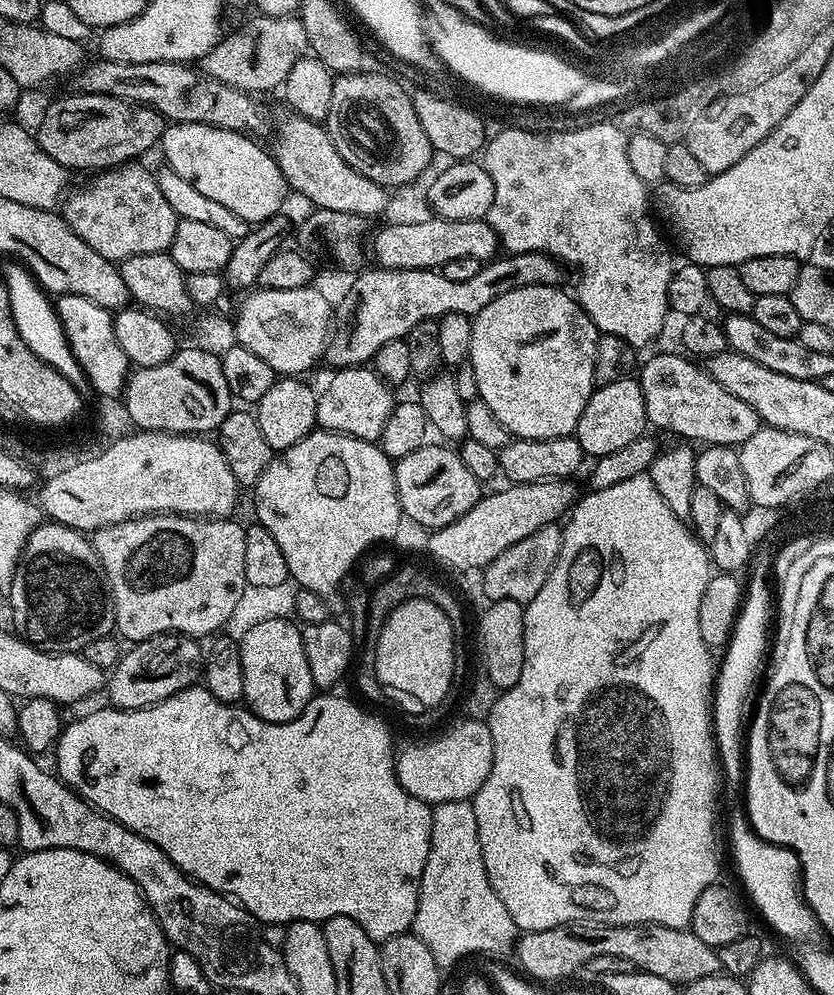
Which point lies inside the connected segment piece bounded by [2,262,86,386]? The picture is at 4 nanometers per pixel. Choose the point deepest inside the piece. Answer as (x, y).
(36, 318)

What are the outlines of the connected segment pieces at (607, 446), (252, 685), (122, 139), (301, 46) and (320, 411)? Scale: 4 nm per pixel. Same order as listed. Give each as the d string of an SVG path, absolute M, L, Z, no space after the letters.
M631 379L613 380L611 384L600 384L593 391L590 402L582 410L574 433L580 443L581 453L585 457L599 458L613 454L622 446L629 445L645 431L642 398L638 394L638 386Z
M291 619L258 622L239 641L244 675L244 700L261 720L285 724L296 720L312 701L314 685L304 649L304 638Z
M78 90L73 91L74 94L70 94L68 96L64 96L62 98L58 98L52 101L44 110L44 114L40 120L40 124L38 126L38 130L36 129L36 137L39 142L40 148L44 153L47 154L48 157L54 158L56 162L62 165L64 168L69 170L110 170L114 167L122 166L130 161L139 159L140 154L148 151L152 146L153 148L159 143L160 137L163 135L164 129L166 127L166 121L156 109L150 108L147 105L137 105L132 103L131 101L119 100L115 96L106 96L106 95L98 95L93 92L82 93Z
M253 15L253 20L233 40L221 39L215 48L202 58L205 76L217 80L226 88L237 88L240 92L272 92L281 87L290 74L294 62L298 62L309 51L306 32L299 15L262 16Z
M371 367L341 368L331 373L332 381L316 398L316 422L325 432L340 432L359 440L375 442L386 409L386 391Z

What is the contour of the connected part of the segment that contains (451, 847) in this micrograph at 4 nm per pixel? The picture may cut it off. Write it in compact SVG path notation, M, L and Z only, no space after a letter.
M454 794L453 796L442 796L435 801L436 817L432 823L432 837L430 838L430 850L426 858L426 866L422 870L422 878L420 879L420 897L418 898L418 906L416 907L416 916L412 919L411 931L414 935L424 943L430 950L430 954L434 954L434 962L438 962L438 966L442 970L448 970L451 964L459 962L463 956L472 956L475 952L500 952L503 948L510 949L517 943L518 929L514 918L510 914L510 910L506 910L506 906L502 902L502 898L498 898L498 894L494 890L494 886L490 882L490 878L486 874L486 866L482 858L482 846L478 838L478 810L476 809L476 801L471 795L463 796L462 794Z

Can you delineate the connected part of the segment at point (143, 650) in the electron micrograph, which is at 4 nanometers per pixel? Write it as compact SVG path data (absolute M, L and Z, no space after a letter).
M161 634L152 636L148 640L141 640L133 643L132 648L121 655L116 667L111 669L106 680L106 693L113 705L118 708L149 708L152 704L161 704L164 700L169 700L175 692L182 691L183 688L193 687L194 682L199 681L202 676L202 652L195 639L183 634Z

